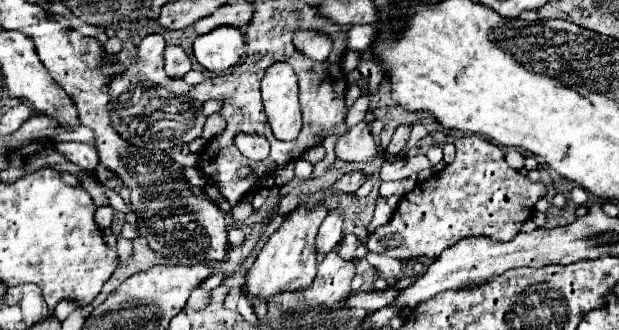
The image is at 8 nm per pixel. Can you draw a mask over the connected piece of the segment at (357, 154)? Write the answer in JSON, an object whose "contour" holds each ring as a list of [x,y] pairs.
{"contour":[[[358,122],[348,134],[340,136],[336,142],[336,156],[346,162],[368,162],[372,158],[384,158],[388,162],[398,160],[398,156],[386,156],[386,152],[378,148],[366,122]]]}

